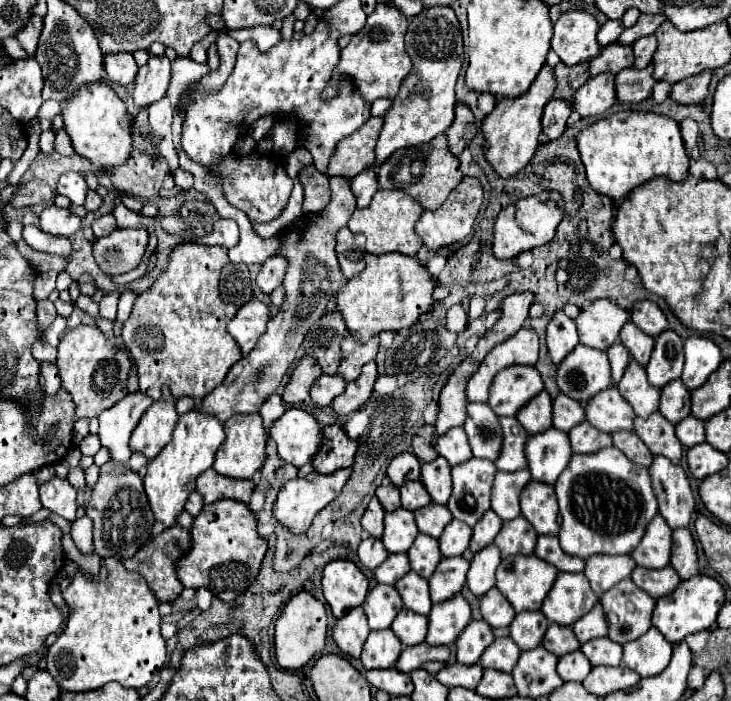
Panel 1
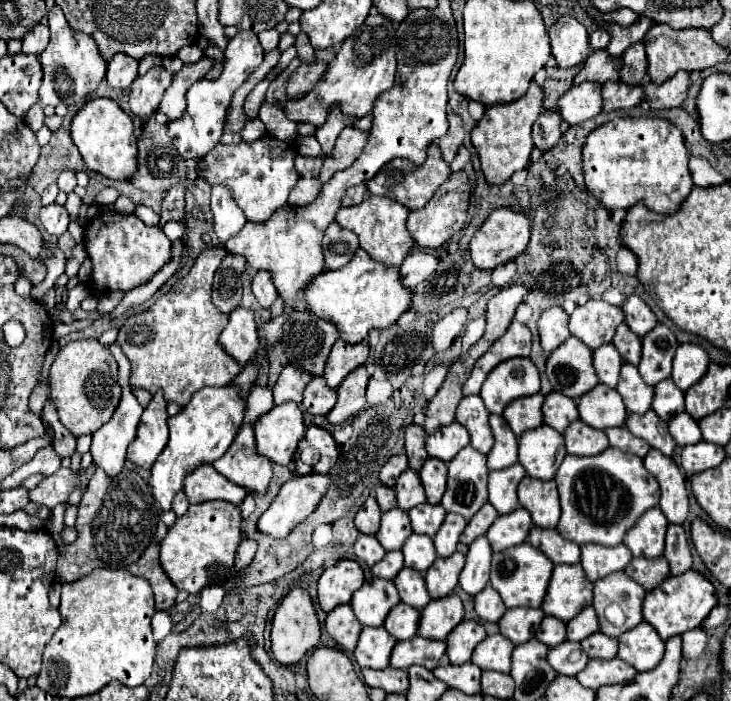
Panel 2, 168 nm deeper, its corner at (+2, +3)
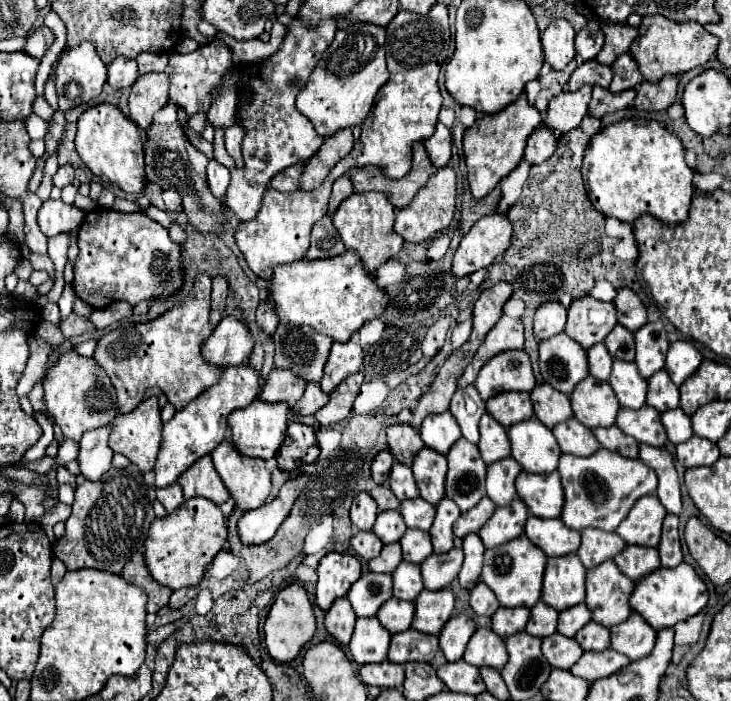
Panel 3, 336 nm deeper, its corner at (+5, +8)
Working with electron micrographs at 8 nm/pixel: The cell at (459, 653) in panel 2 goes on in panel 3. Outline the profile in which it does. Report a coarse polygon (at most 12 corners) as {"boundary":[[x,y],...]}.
{"boundary":[[453,615],[439,633],[447,661],[459,661],[475,631],[467,615]]}

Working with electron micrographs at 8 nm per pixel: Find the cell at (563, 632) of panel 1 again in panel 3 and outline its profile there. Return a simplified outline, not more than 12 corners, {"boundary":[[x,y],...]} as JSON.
{"boundary":[[539,601],[527,633],[539,639],[557,631],[557,611]]}

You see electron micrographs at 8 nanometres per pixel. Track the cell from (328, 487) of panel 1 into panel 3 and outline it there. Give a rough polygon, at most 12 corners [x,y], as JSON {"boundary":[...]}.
{"boundary":[[289,479],[271,503],[237,521],[243,545],[267,543],[307,483]]}

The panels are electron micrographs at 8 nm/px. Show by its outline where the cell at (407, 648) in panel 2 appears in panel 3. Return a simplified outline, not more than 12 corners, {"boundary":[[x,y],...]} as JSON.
{"boundary":[[407,629],[391,637],[389,661],[431,661],[435,635]]}

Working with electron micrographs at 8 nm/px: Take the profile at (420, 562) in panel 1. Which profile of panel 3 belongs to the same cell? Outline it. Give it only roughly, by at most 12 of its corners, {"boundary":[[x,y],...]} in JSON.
{"boundary":[[409,529],[403,559],[421,563],[433,553],[429,533]]}

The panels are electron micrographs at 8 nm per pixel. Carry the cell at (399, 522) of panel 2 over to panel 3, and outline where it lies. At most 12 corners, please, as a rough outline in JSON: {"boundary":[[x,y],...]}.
{"boundary":[[381,511],[373,533],[387,545],[407,531],[399,511]]}

